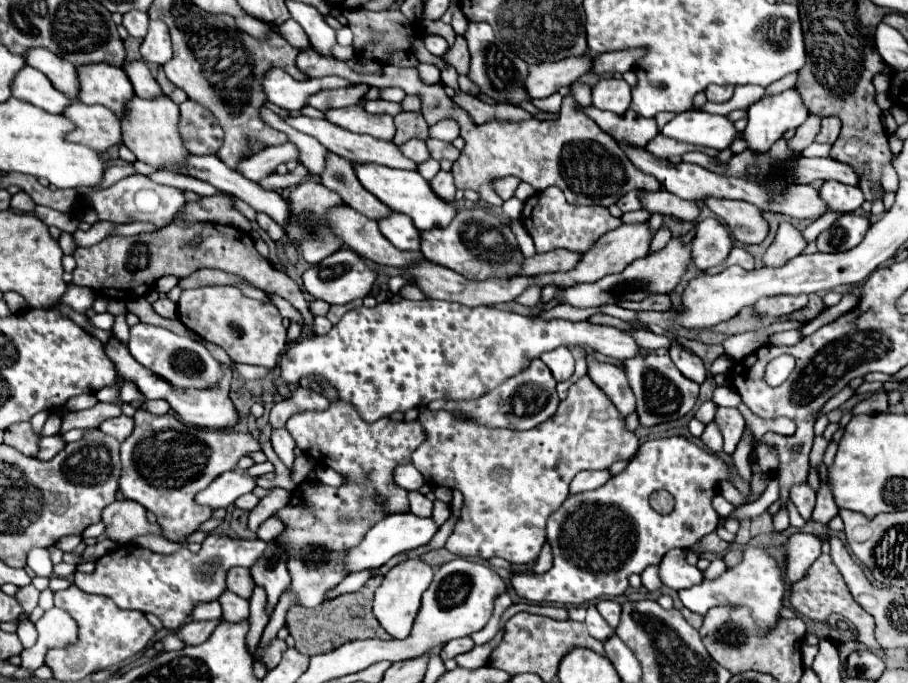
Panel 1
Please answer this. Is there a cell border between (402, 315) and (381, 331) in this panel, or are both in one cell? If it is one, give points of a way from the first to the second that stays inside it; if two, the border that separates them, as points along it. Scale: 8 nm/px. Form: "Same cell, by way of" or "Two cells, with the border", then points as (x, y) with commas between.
Same cell, by way of (398, 311)

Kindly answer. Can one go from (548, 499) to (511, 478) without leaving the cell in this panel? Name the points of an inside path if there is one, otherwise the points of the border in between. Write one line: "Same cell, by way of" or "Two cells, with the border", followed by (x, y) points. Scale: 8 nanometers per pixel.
Same cell, by way of (531, 481)

